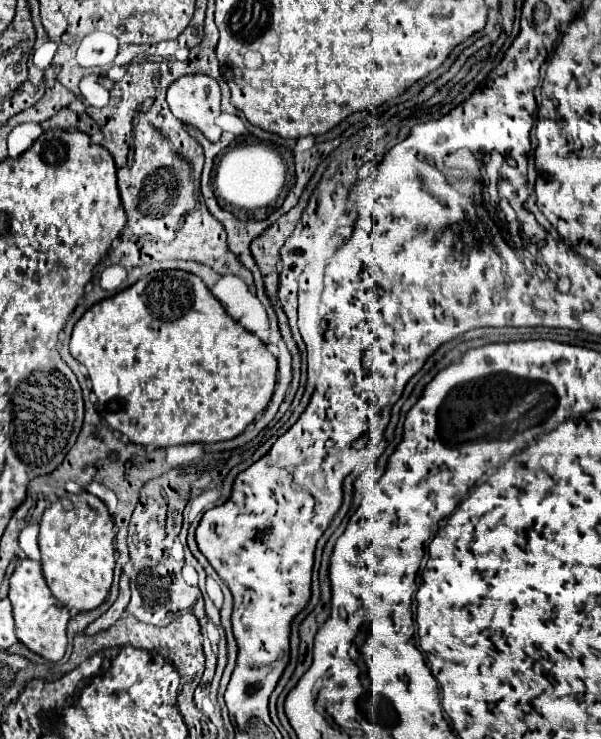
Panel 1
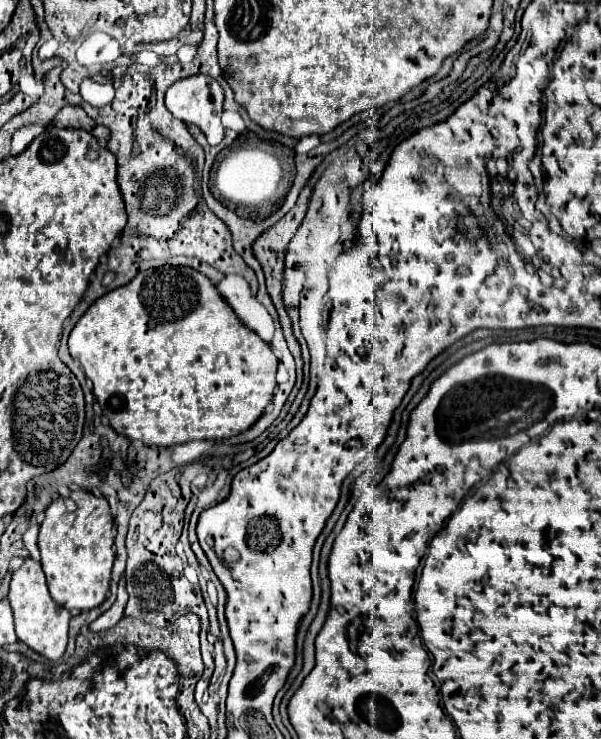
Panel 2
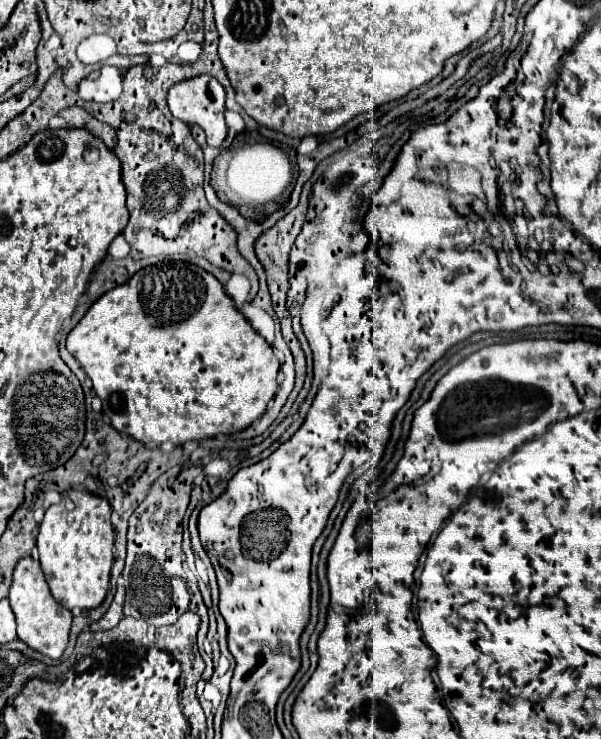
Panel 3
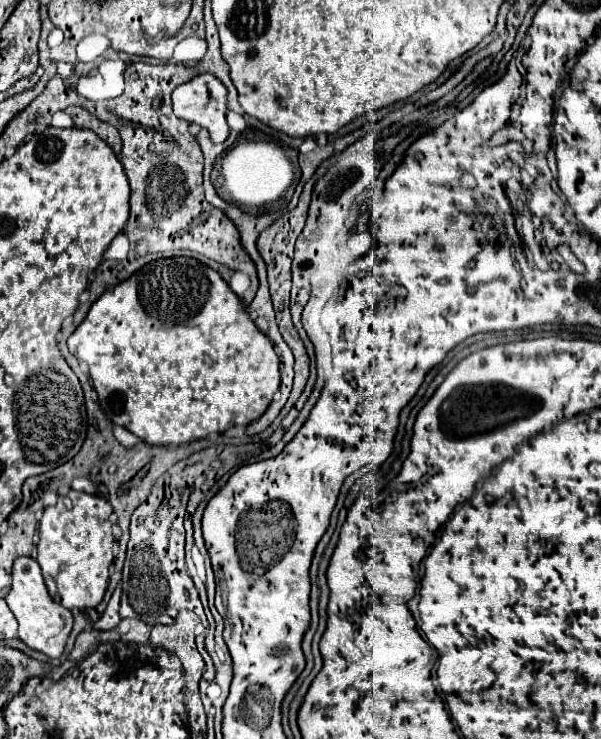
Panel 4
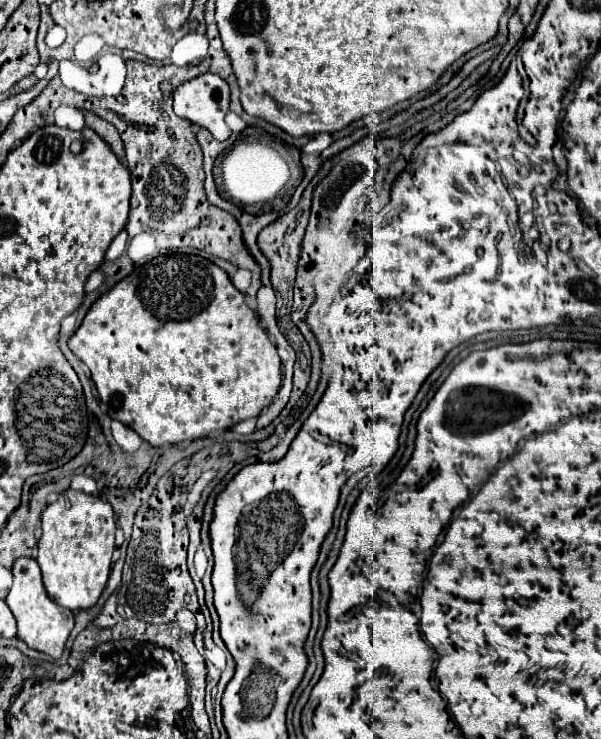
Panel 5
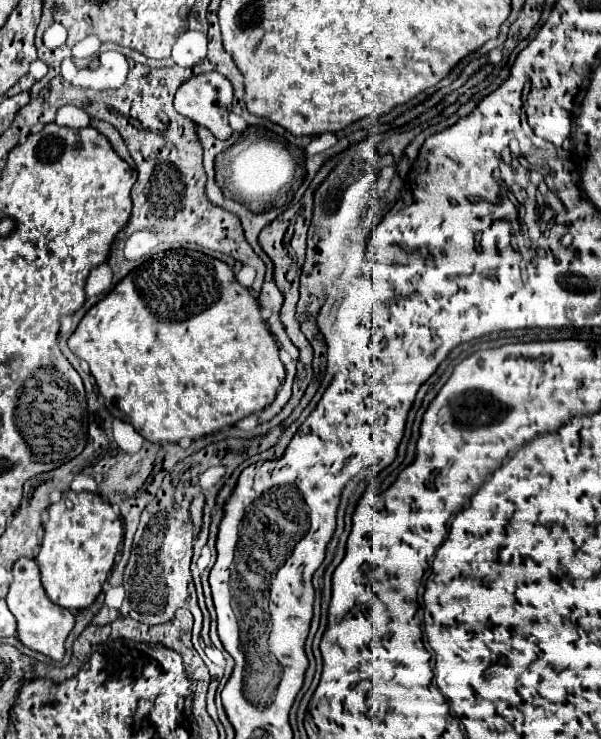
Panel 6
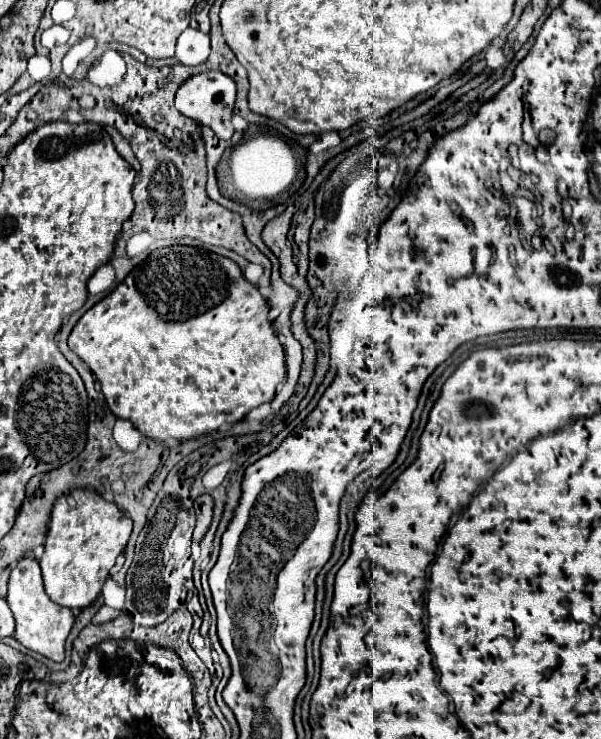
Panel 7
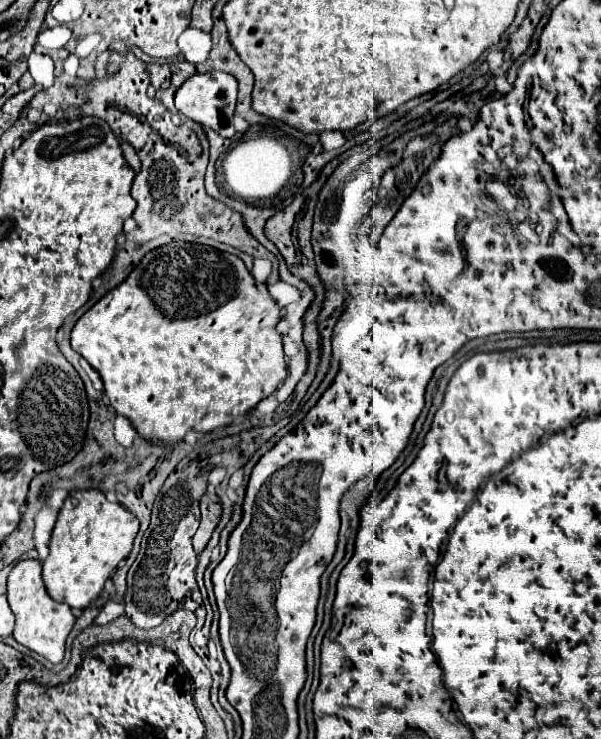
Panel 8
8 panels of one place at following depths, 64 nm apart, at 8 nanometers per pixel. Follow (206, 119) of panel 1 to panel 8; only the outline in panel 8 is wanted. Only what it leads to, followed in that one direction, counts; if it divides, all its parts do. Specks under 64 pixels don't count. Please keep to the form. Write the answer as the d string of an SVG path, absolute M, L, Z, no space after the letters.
M208 72L208 74L194 74L190 80L186 80L178 90L176 90L176 108L188 116L190 120L212 128L224 138L234 136L234 106L236 106L236 92L238 92L238 82L234 76L226 72Z

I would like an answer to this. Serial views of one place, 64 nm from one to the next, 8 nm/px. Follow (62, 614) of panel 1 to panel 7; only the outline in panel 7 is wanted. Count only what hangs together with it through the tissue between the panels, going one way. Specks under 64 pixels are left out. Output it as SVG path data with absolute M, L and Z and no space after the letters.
M22 558L20 562L16 562L16 566L10 572L6 600L16 618L14 638L28 650L34 650L54 662L62 662L64 660L64 644L72 630L74 614L70 612L70 608L64 608L48 598L48 594L44 592L44 586L42 586L42 574L40 574L38 560Z

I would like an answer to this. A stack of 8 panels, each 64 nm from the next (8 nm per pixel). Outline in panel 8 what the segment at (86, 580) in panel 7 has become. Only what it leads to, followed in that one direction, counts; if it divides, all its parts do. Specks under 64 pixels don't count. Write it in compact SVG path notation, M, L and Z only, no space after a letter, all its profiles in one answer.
M78 490L70 494L58 514L50 540L50 554L42 562L44 584L56 602L84 610L96 600L120 560L128 558L140 530L138 518L118 502L108 502L100 490Z

